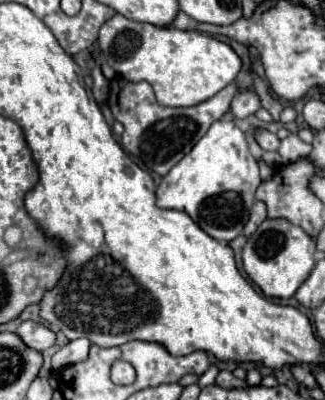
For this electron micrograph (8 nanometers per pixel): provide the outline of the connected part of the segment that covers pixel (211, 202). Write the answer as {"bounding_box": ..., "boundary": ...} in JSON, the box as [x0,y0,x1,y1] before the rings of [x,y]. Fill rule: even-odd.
{"bounding_box":[156,119,260,243],"boundary":[[[220,119],[214,121],[192,151],[162,177],[156,191],[158,207],[188,213],[210,237],[228,243],[242,233],[260,183],[258,163],[248,151],[246,135],[232,121]]]}

